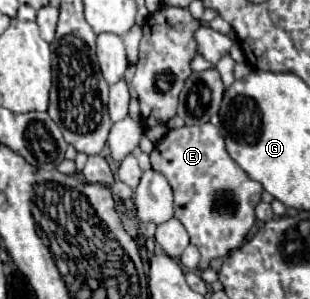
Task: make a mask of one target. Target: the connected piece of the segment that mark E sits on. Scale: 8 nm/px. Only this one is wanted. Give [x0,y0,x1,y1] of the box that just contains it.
[151,123,263,267]

